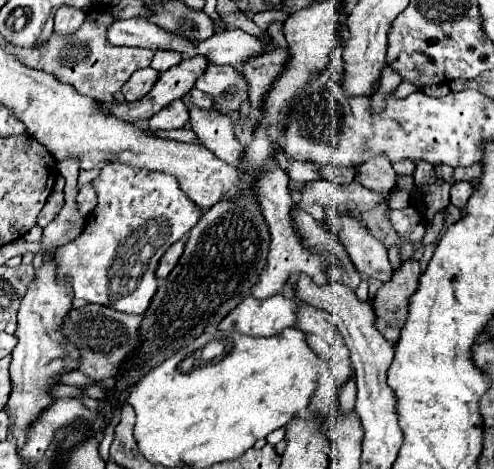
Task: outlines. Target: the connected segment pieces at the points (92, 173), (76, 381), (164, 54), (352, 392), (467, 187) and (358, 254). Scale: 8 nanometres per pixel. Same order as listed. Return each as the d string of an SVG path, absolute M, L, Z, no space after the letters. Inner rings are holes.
M102 162L95 166L93 169L88 170L88 171L83 171L80 170L80 174L78 177L78 190L84 185L87 184L88 182L93 181L100 173L102 168L106 165L106 162Z
M73 371L62 376L62 382L68 386L75 386L79 388L85 388L88 385L99 383L91 380L79 371Z
M158 50L158 52L154 54L154 60L152 60L150 66L152 66L156 72L164 72L164 70L170 70L172 66L178 66L182 60L184 60L184 56L178 54L178 52Z
M348 380L348 388L342 388L340 410L342 410L342 412L354 410L354 400L356 400L356 384L354 384L354 380Z
M456 182L450 190L450 202L458 208L464 208L466 202L468 202L468 196L472 196L474 188L470 182Z
M342 220L338 236L360 274L380 282L388 282L392 278L394 270L390 266L384 244L380 244L374 236L368 236L368 232L364 232L356 220Z

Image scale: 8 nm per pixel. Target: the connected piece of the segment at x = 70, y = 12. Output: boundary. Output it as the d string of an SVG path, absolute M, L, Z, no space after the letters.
M60 6L54 18L54 32L58 34L72 34L76 32L76 28L80 28L80 24L84 22L84 12L72 6Z

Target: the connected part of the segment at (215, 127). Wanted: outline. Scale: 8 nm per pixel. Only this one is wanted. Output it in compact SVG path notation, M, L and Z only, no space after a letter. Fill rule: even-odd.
M184 98L184 100L190 108L190 124L192 124L192 130L194 130L196 138L200 140L200 144L206 146L210 152L214 152L226 164L240 170L244 146L234 136L234 122L232 122L230 114L222 114L214 108L202 110L202 108L194 106L192 102L188 102L188 98Z

